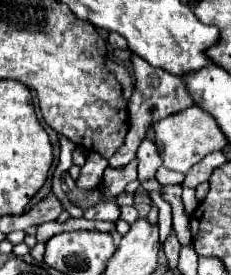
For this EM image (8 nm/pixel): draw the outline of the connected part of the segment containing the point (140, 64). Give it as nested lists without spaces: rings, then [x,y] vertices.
[[[131,53],[131,63],[133,63],[133,77],[135,77],[135,89],[133,89],[133,95],[129,99],[129,115],[131,115],[131,127],[129,127],[129,133],[125,137],[125,145],[121,149],[115,151],[115,155],[109,159],[109,165],[111,167],[121,167],[121,165],[127,165],[131,159],[135,159],[135,153],[137,153],[137,147],[139,143],[145,139],[145,133],[147,133],[147,127],[167,115],[173,115],[177,111],[183,111],[187,107],[193,105],[193,99],[189,99],[187,95],[187,89],[185,85],[181,83],[181,79],[177,75],[171,75],[159,67],[153,67],[149,65],[145,59],[141,59],[139,55]]]

